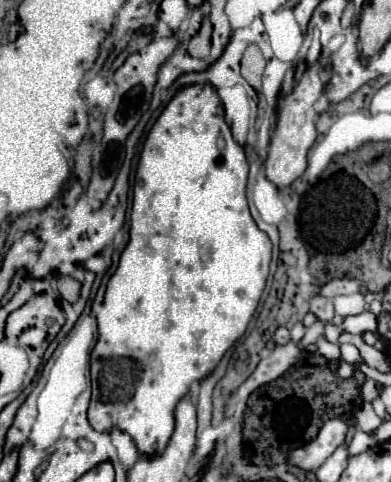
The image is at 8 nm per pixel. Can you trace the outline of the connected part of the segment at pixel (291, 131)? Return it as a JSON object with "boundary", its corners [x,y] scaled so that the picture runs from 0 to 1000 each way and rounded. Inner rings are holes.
{"boundary":[[[811,127],[795,139],[785,139],[785,147],[760,168],[749,189],[729,201],[729,218],[724,218],[724,226],[714,234],[714,255],[708,255],[703,280],[698,280],[693,297],[688,297],[688,317],[683,317],[683,334],[678,334],[678,363],[708,388],[744,384],[754,371],[765,371],[775,363],[775,355],[785,346],[785,313],[795,309],[795,301],[811,288],[806,210],[826,193],[826,168],[821,168],[821,156],[816,156],[821,143],[826,143],[821,127]]]}

